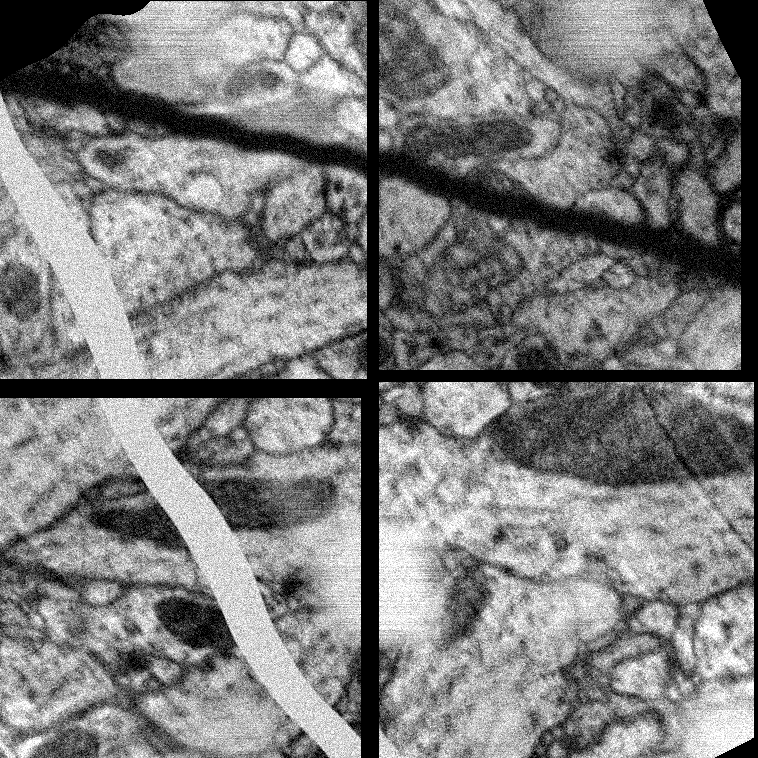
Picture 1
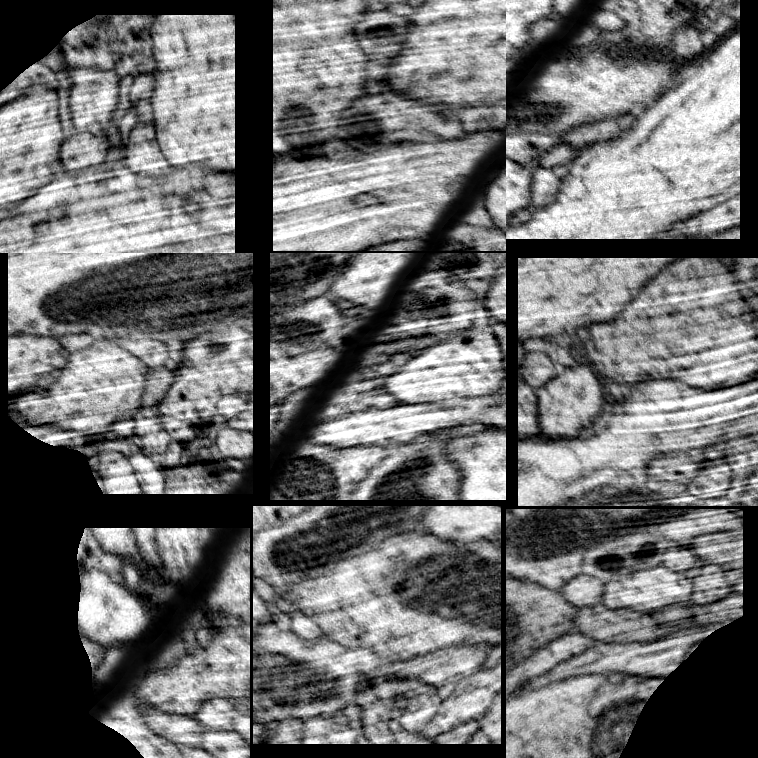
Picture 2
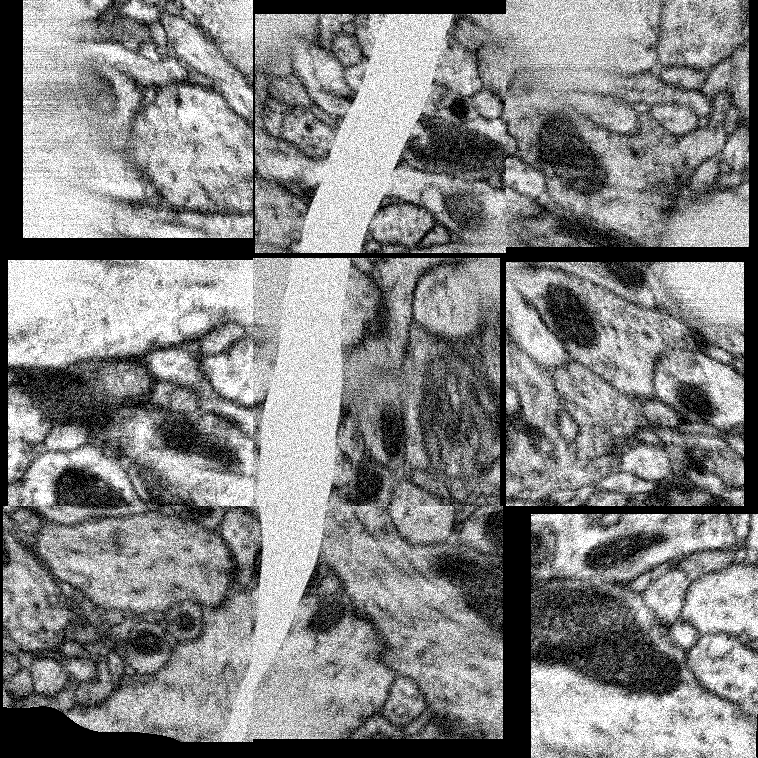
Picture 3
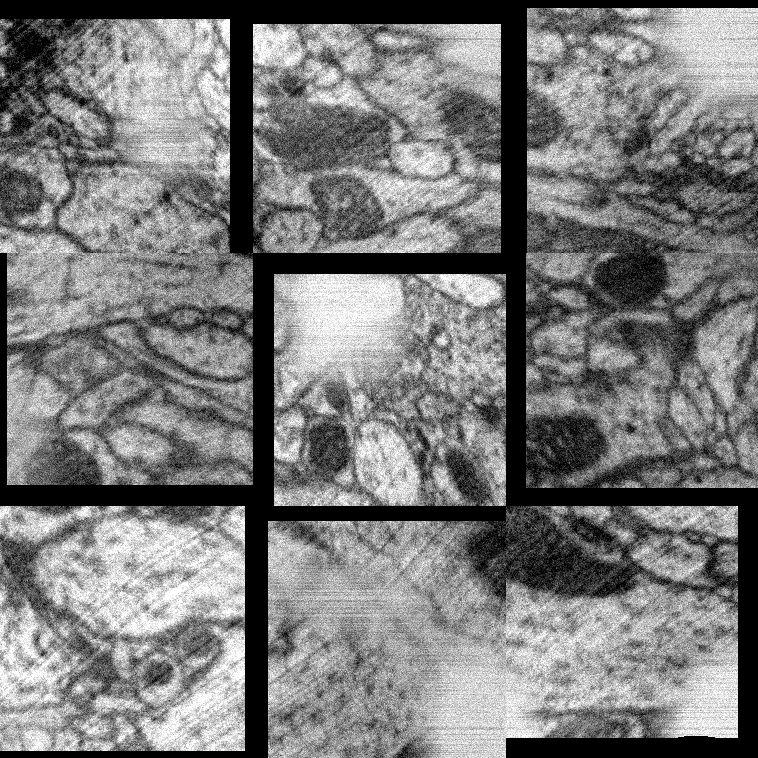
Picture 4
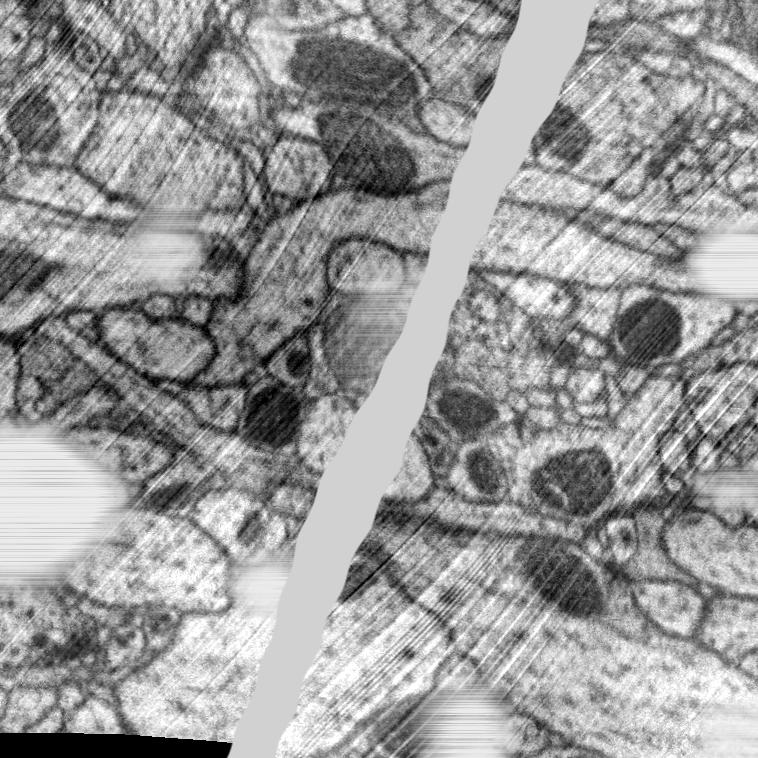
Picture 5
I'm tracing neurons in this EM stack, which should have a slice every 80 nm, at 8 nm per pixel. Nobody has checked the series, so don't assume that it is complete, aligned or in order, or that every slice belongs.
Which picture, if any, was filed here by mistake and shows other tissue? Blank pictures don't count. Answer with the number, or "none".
none

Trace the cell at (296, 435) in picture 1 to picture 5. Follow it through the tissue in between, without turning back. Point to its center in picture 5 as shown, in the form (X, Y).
(164, 350)

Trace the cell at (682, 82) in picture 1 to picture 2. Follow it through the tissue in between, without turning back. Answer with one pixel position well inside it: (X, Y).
(178, 729)

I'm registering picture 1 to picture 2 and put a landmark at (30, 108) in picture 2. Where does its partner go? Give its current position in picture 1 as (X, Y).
(717, 674)

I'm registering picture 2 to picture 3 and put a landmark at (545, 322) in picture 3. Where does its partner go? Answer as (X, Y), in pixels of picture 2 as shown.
(310, 453)

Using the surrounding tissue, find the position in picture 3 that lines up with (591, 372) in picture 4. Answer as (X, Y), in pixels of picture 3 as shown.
(665, 484)

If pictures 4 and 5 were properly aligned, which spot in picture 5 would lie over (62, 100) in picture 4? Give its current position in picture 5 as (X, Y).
(99, 21)

